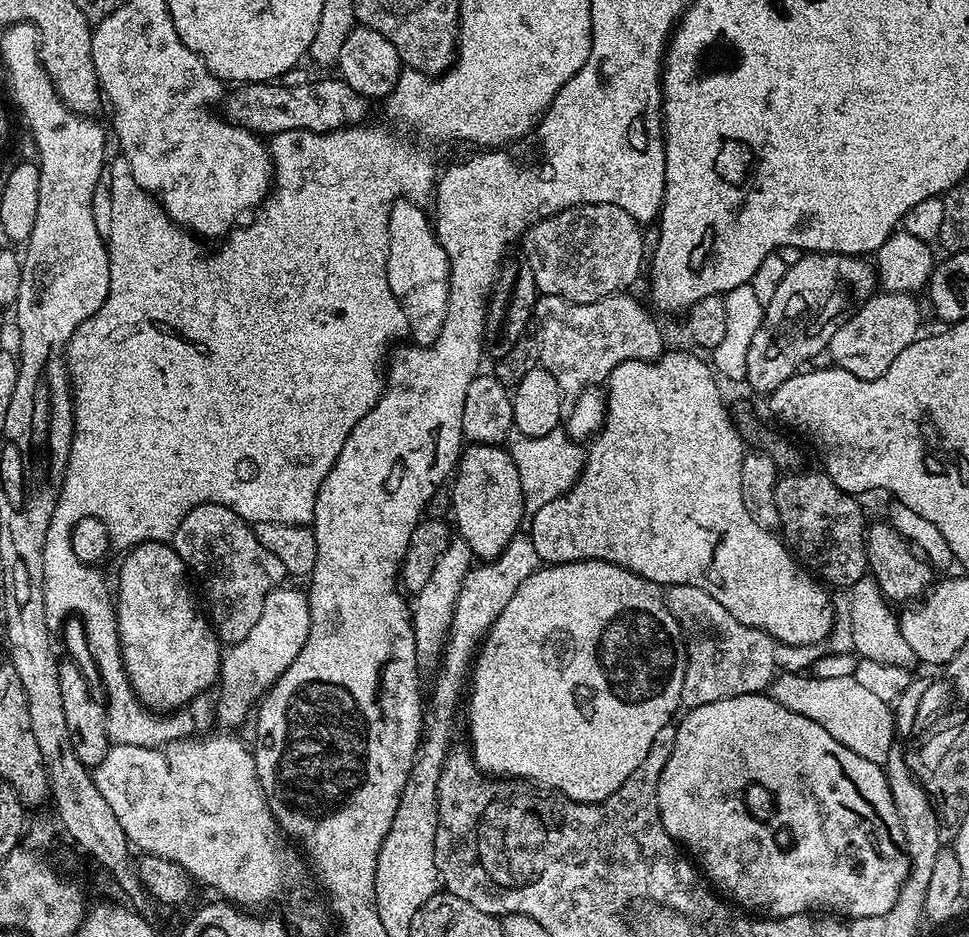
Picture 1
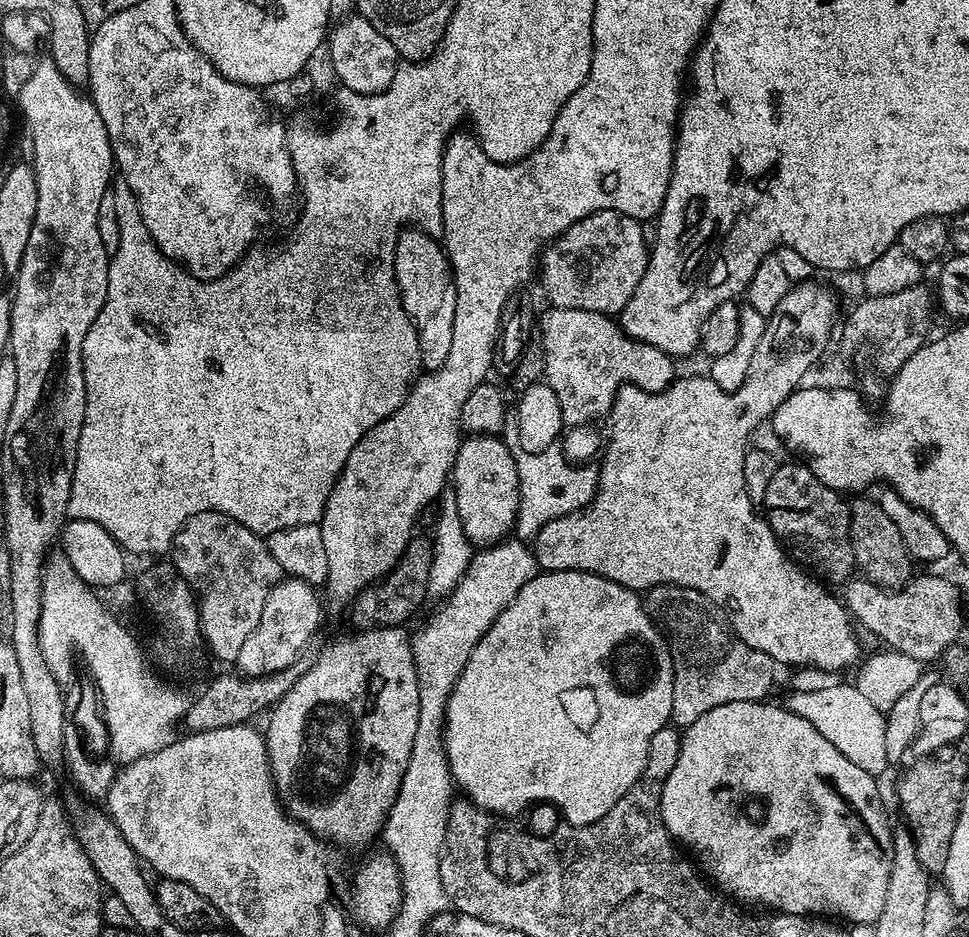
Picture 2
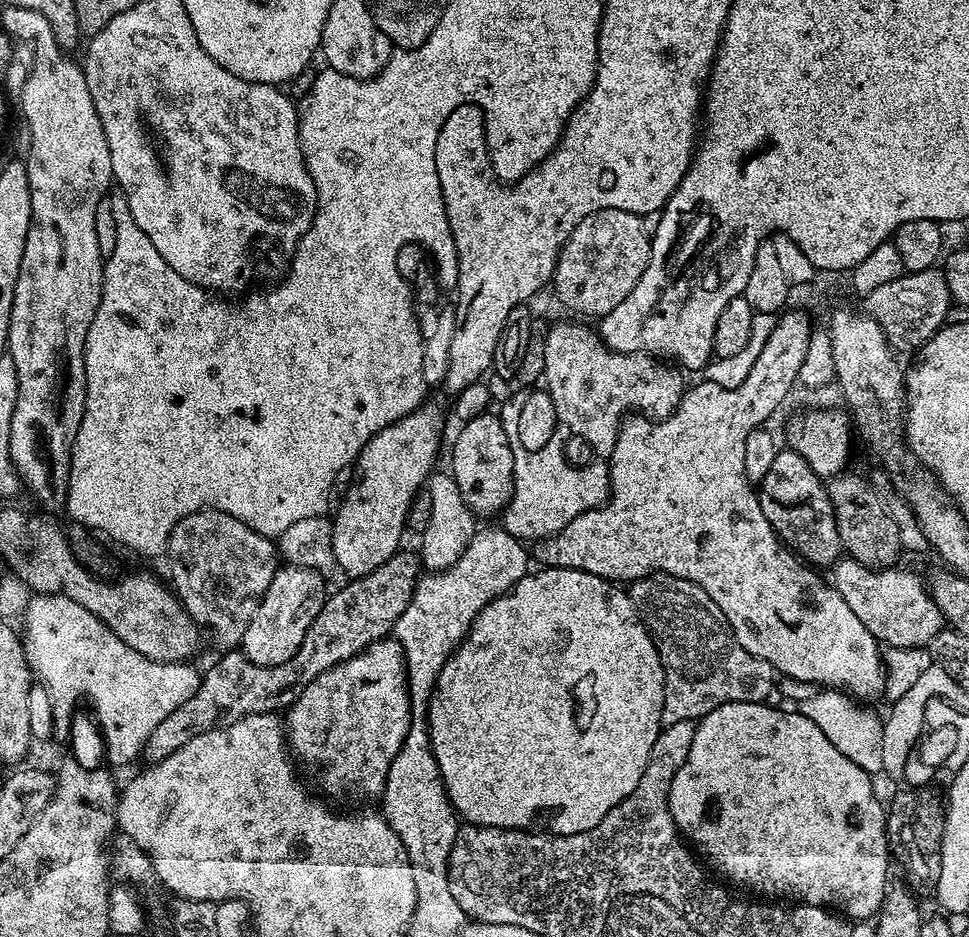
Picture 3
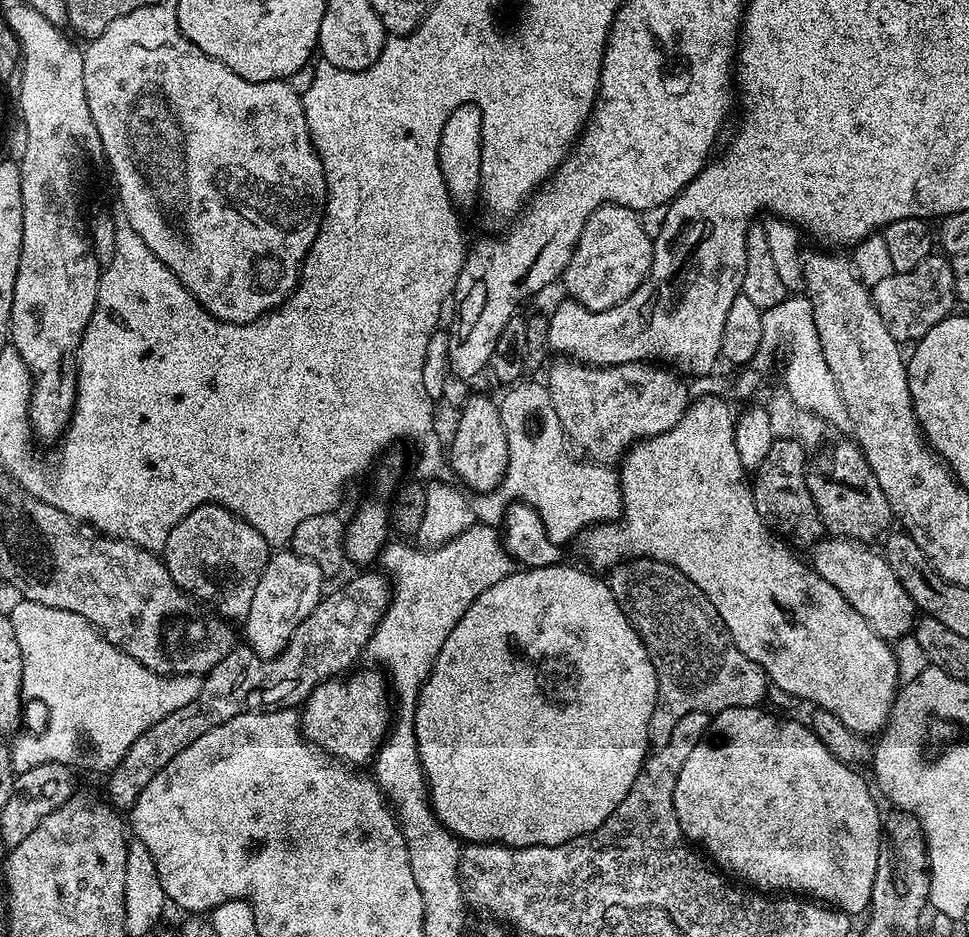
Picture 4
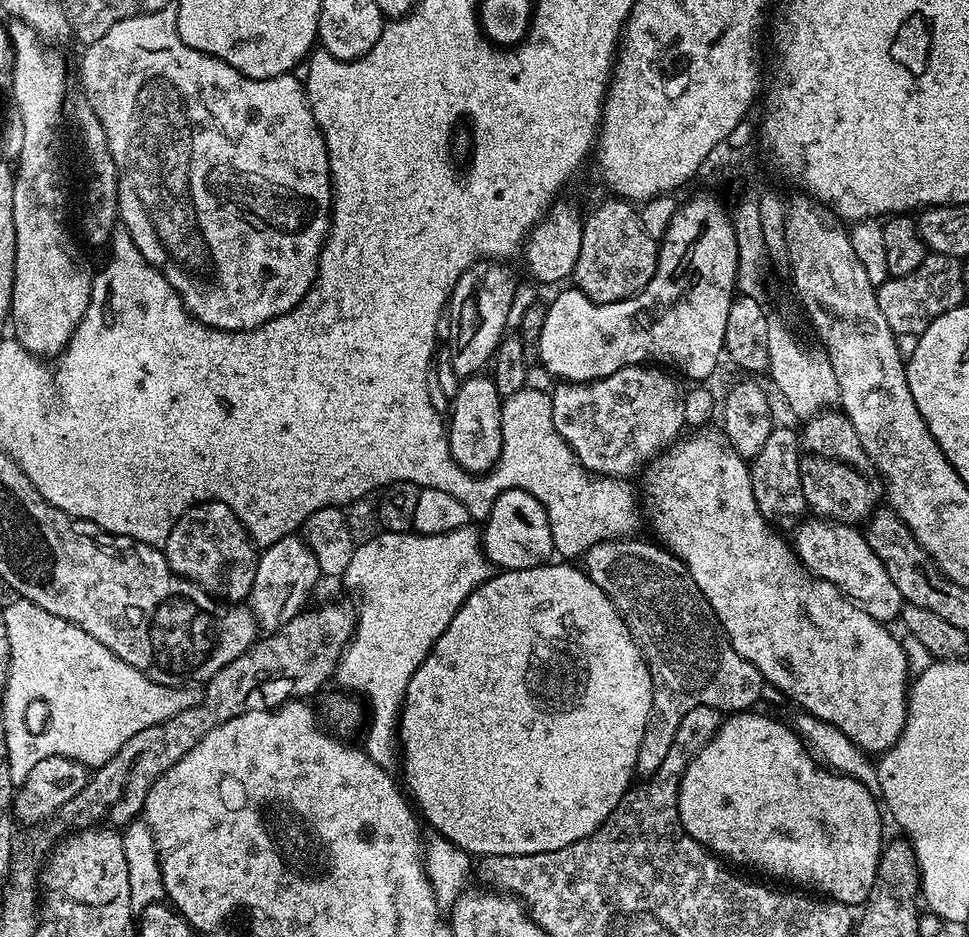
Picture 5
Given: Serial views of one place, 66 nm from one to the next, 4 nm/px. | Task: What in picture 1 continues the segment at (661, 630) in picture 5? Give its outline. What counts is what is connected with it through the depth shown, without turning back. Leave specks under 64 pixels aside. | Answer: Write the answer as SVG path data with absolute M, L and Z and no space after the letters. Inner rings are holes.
M674 584L667 589L668 608L676 613L672 616L680 624L680 634L684 642L684 677L682 678L681 705L685 709L706 706L710 702L722 702L722 698L734 698L738 694L763 693L771 685L778 669L775 664L777 645L772 637L756 628L747 628L742 622L722 606L722 602L714 602L706 590L698 590L698 586Z

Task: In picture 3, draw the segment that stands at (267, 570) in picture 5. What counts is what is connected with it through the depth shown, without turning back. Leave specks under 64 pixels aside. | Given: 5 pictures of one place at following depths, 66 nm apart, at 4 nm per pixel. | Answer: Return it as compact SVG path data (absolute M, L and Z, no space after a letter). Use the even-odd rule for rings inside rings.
M293 564L277 567L258 610L254 610L254 618L250 618L250 626L246 626L242 645L244 657L258 666L278 666L290 659L322 610L326 599L324 584L325 577L314 570Z

